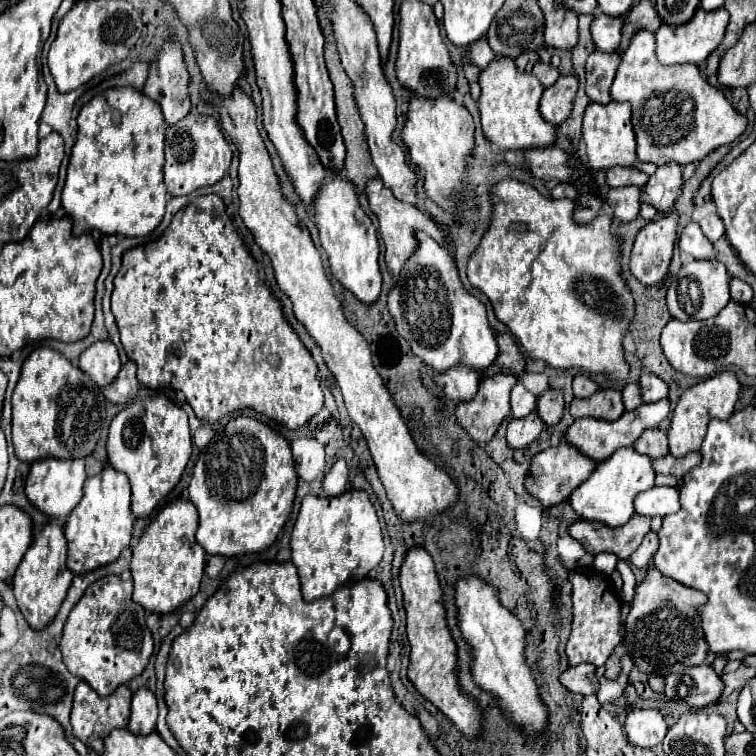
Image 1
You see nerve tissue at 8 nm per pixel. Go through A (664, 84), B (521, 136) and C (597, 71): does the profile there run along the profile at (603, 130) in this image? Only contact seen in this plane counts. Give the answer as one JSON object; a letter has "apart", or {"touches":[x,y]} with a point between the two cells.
{"A":{"touches":[631,124]},"B":"apart","C":{"touches":[601,103]}}

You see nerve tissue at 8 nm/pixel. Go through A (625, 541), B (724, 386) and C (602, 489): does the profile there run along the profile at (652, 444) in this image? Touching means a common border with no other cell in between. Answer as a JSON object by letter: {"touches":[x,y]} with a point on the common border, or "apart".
{"A":"apart","B":{"touches":[668,442]},"C":{"touches":[642,453]}}

